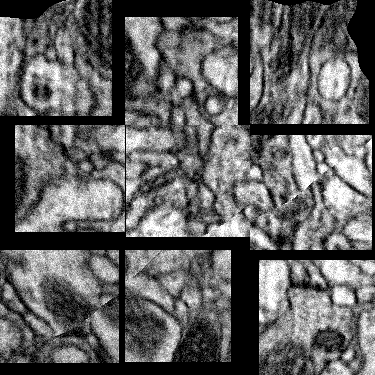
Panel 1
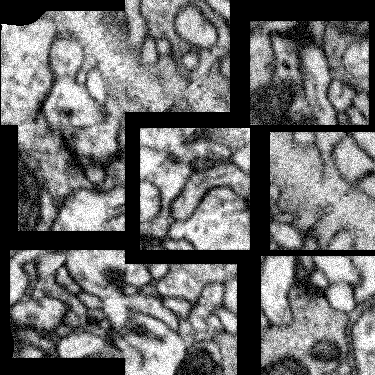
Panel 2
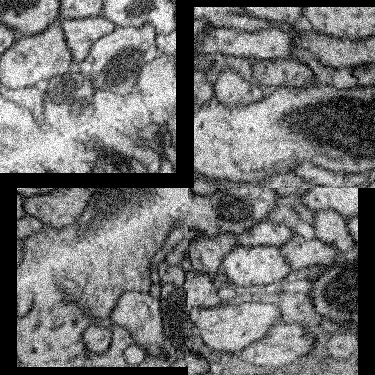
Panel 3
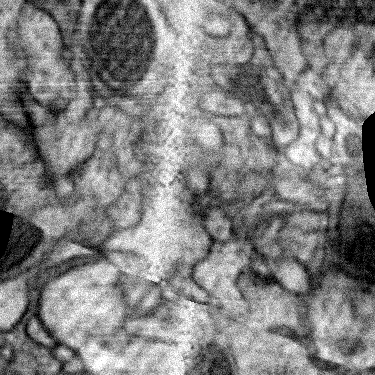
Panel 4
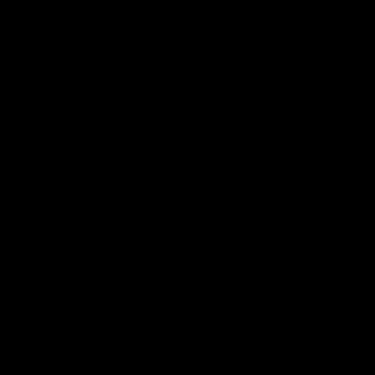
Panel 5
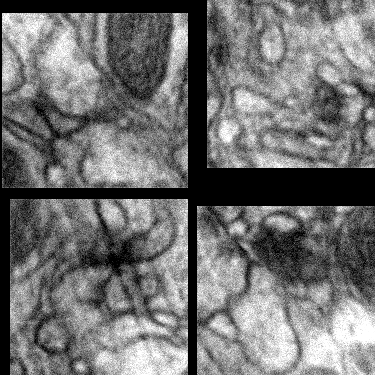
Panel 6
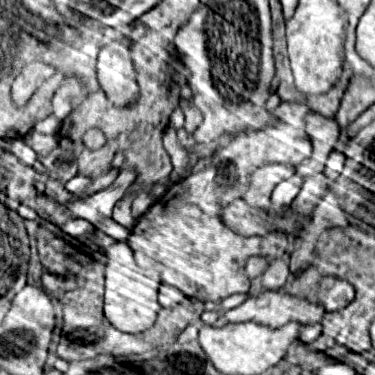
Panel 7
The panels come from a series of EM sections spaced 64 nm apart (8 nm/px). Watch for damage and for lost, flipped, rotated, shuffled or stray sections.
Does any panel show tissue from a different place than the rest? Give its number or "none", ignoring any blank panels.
3

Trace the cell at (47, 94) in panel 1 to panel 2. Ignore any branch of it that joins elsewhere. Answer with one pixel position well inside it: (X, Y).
(68, 108)

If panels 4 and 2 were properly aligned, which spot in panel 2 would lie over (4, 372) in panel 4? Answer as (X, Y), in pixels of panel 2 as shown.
(34, 315)

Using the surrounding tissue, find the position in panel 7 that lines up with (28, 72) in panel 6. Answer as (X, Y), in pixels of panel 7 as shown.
(349, 39)

